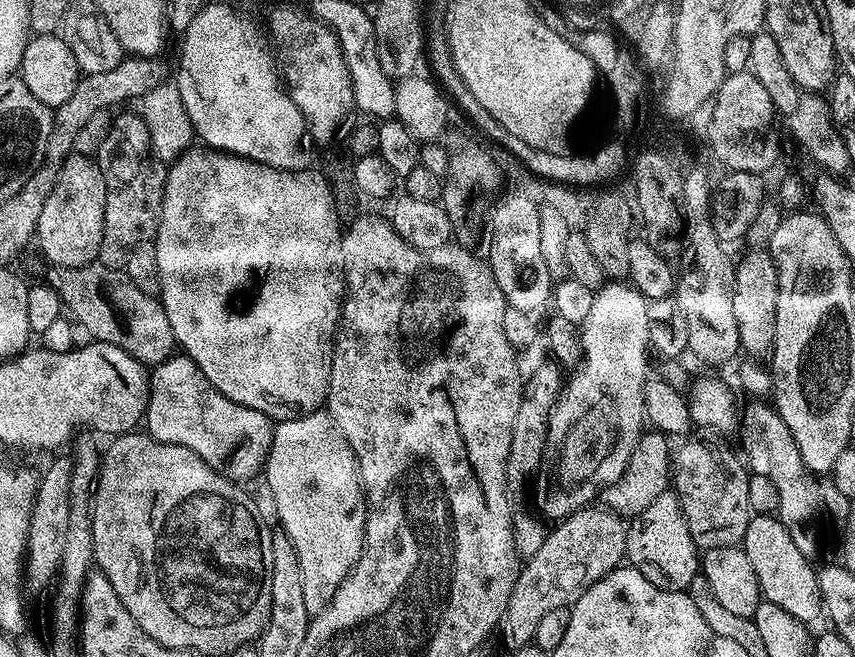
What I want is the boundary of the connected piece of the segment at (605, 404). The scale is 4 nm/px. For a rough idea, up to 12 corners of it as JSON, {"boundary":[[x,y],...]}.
{"boundary":[[608,282],[548,415],[535,507],[595,505],[646,431],[649,301]]}

